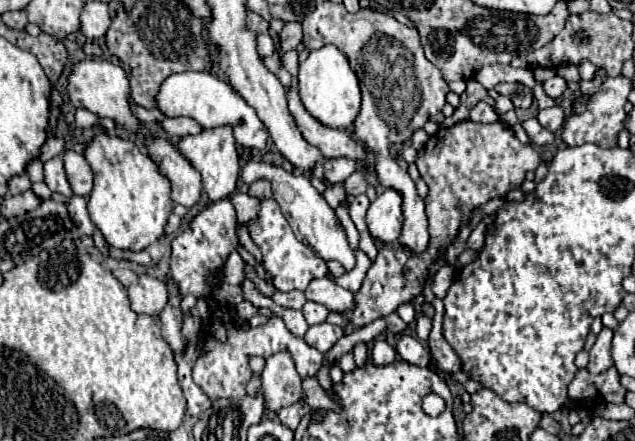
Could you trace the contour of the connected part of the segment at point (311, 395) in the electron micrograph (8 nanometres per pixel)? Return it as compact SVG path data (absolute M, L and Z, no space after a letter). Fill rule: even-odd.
M306 378L302 380L302 388L304 388L304 402L316 410L316 408L324 408L324 410L334 410L340 412L340 404L336 404L332 398L328 396L320 396L320 384L316 378Z

